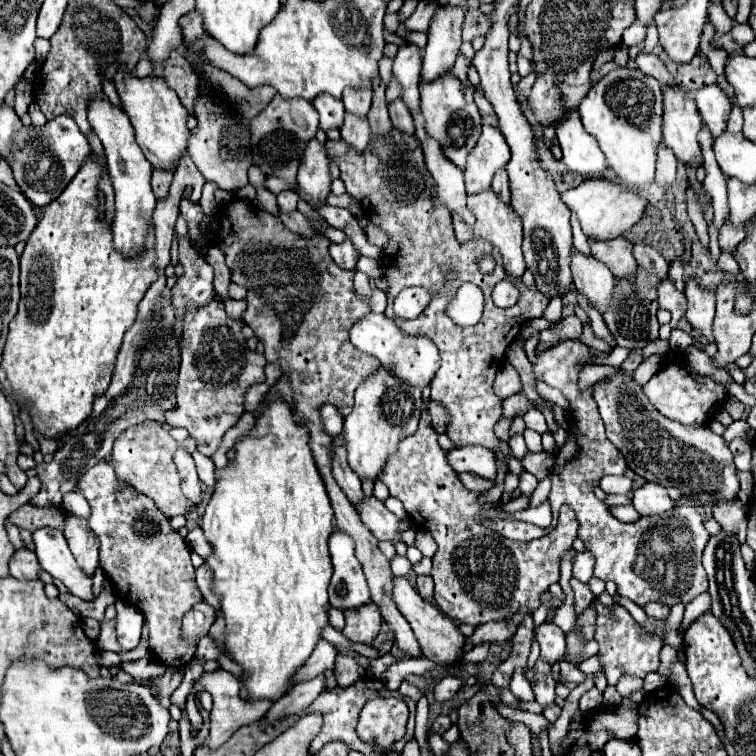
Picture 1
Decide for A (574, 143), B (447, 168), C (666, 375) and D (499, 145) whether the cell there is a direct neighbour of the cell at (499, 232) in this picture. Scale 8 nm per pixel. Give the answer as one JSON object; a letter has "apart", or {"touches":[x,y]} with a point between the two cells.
{"A":"apart","B":{"touches":[468,223]},"C":"apart","D":{"touches":[481,191]}}

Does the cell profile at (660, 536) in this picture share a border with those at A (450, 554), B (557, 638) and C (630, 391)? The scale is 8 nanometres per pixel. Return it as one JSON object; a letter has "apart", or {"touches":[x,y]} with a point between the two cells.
{"A":{"touches":[542,536]},"B":"apart","C":{"touches":[605,431]}}

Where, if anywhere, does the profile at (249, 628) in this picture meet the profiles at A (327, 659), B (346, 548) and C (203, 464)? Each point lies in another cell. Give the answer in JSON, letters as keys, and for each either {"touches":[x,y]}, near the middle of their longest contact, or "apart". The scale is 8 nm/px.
{"A":{"touches":[306,660]},"B":{"touches":[331,565]},"C":{"touches":[215,477]}}

